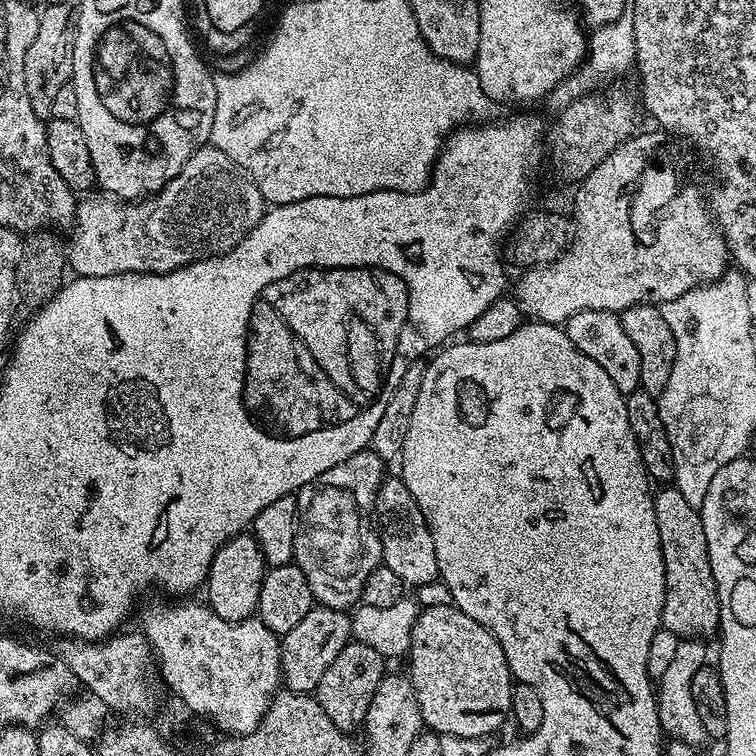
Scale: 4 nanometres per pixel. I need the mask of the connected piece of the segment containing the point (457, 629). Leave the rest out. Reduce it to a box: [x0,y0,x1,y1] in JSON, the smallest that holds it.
[406,603,512,739]

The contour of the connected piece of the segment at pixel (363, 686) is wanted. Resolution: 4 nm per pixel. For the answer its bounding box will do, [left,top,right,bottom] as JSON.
[314,642,386,734]

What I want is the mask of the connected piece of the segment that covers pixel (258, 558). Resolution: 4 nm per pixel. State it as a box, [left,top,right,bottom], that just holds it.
[206,534,265,622]

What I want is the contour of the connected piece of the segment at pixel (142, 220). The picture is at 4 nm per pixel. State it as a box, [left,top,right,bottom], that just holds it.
[66,146,266,276]

